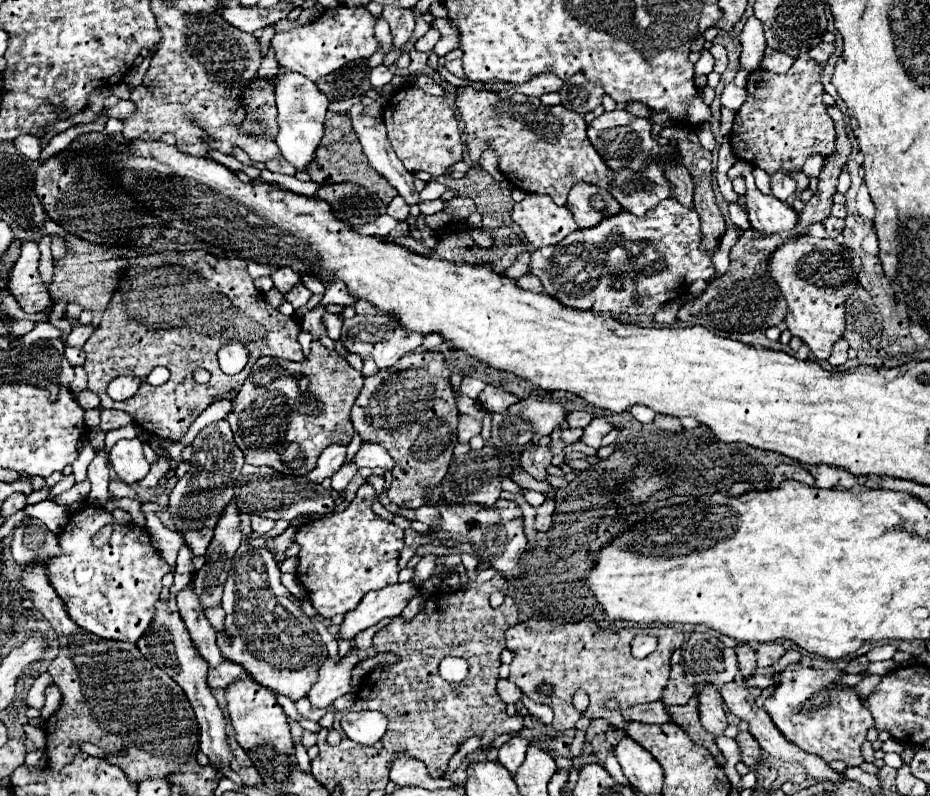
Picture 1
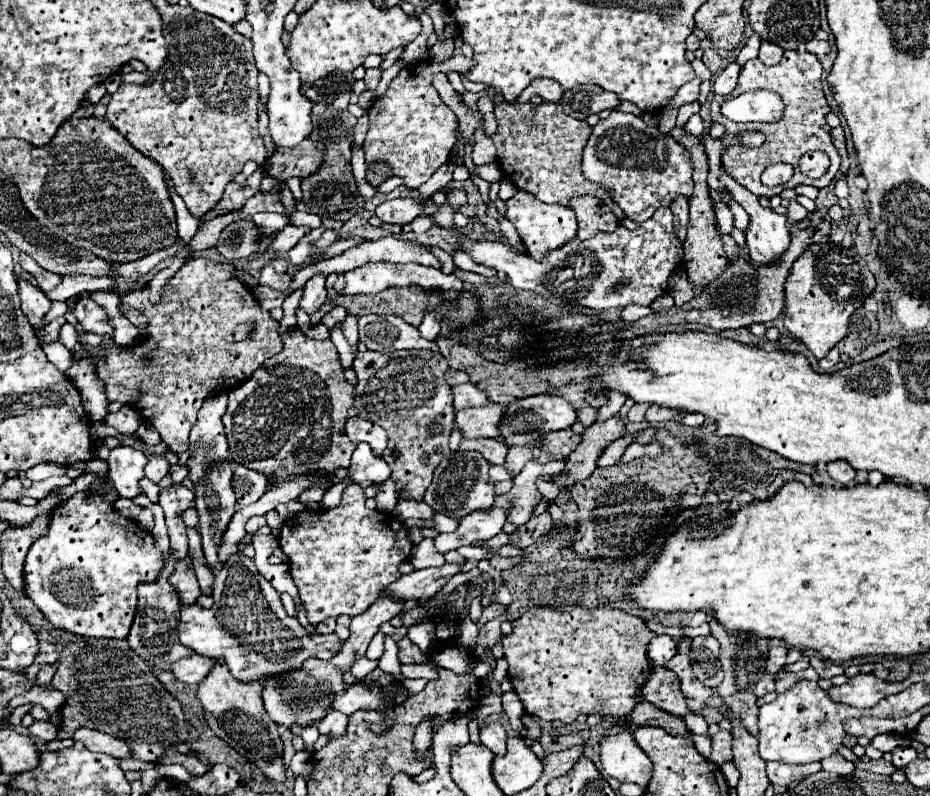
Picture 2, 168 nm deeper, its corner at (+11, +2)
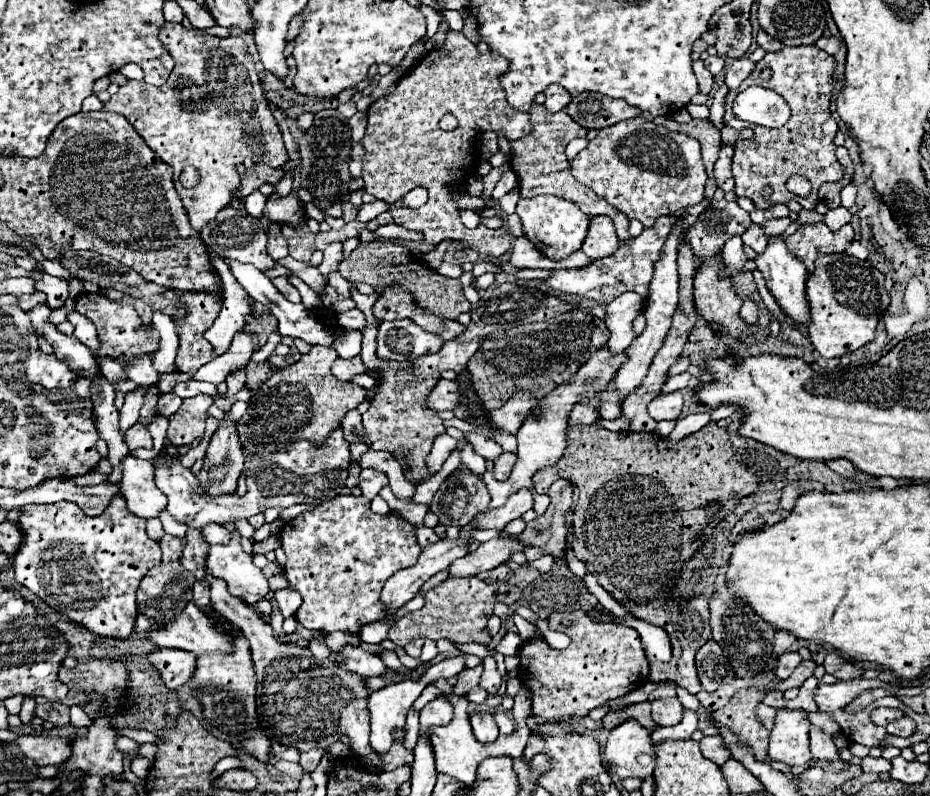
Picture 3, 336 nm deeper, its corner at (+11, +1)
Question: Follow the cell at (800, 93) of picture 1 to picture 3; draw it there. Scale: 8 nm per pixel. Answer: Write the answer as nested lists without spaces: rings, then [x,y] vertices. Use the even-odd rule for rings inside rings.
[[[801,45],[801,47],[783,47],[777,53],[767,53],[753,69],[749,79],[745,79],[739,89],[729,91],[725,97],[725,114],[723,122],[737,131],[751,127],[754,131],[753,139],[739,141],[733,155],[733,179],[735,179],[735,193],[739,197],[749,197],[757,205],[757,209],[769,207],[769,203],[787,203],[789,199],[795,199],[801,203],[803,209],[813,209],[817,203],[817,189],[825,181],[839,181],[843,179],[843,167],[839,165],[835,157],[835,143],[833,137],[837,133],[837,121],[829,113],[829,99],[831,99],[831,75],[835,69],[835,61],[825,51],[817,49],[815,45]],[[763,67],[773,69],[773,75],[769,81],[763,81],[759,77],[759,71]],[[749,85],[763,85],[779,95],[785,97],[785,101],[791,107],[791,119],[787,125],[779,129],[765,129],[763,126],[737,121],[731,103],[739,91],[743,91]],[[791,175],[803,175],[811,181],[811,193],[807,197],[793,195],[785,183]],[[771,185],[773,193],[771,197],[763,197],[763,187]]]

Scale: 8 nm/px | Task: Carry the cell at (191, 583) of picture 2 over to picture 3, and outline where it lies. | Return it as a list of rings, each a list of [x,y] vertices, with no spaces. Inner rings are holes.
[[[189,529],[187,531],[187,545],[183,549],[183,555],[181,555],[181,565],[195,575],[195,579],[203,579],[205,577],[205,571],[203,571],[203,565],[205,565],[205,555],[209,551],[209,545],[207,541],[203,539],[201,531],[199,529]]]

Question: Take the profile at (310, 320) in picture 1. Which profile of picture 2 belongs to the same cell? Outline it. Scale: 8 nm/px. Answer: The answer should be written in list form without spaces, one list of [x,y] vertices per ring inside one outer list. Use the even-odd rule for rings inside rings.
[[[315,274],[303,288],[303,296],[301,296],[301,302],[299,306],[303,310],[307,310],[307,314],[315,314],[327,300],[327,290],[325,290],[325,280],[327,276],[325,274]]]

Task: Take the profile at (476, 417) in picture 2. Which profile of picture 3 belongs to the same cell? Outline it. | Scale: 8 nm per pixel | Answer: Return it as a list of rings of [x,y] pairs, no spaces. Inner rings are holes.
[[[515,393],[503,407],[489,411],[489,423],[501,431],[507,433],[517,433],[521,423],[525,421],[527,413],[533,409],[533,399],[531,395],[525,393]]]

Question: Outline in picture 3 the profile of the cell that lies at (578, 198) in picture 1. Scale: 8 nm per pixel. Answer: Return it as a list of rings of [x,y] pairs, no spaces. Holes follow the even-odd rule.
[[[595,215],[591,217],[589,231],[583,241],[581,251],[591,259],[599,259],[599,257],[611,255],[617,249],[617,243],[619,239],[617,239],[613,221],[605,215]]]

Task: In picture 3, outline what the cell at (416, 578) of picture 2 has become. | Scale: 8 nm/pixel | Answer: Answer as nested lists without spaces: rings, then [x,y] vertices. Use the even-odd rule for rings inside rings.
[[[515,537],[509,539],[491,539],[481,543],[473,553],[453,561],[449,565],[449,577],[469,577],[479,571],[489,571],[501,563],[507,563],[509,555],[515,551],[523,551],[523,543]]]

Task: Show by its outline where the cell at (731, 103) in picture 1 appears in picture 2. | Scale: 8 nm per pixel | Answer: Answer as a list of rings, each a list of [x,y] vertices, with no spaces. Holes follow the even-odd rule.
[[[737,62],[729,64],[729,66],[717,76],[717,80],[715,80],[715,84],[713,84],[713,92],[715,92],[715,94],[731,94],[731,92],[735,90],[735,86],[737,86],[739,70],[741,70],[741,66],[739,66]]]

